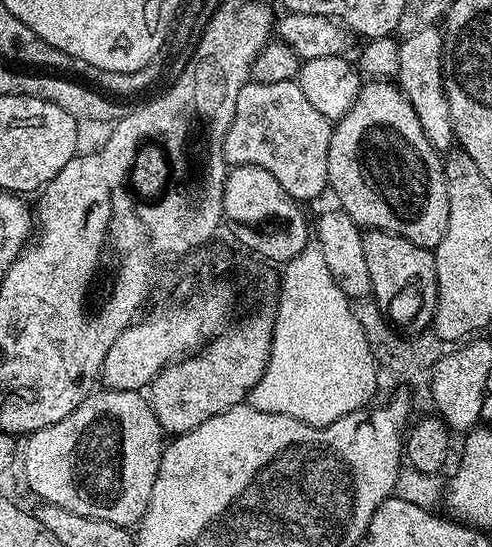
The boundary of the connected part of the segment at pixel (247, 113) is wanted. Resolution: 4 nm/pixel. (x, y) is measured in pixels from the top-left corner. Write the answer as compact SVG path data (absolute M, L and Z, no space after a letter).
M250 80L239 92L239 100L235 100L235 116L221 147L230 167L267 168L290 198L304 204L326 193L327 150L331 148L333 127L331 119L307 101L296 81L263 84Z

